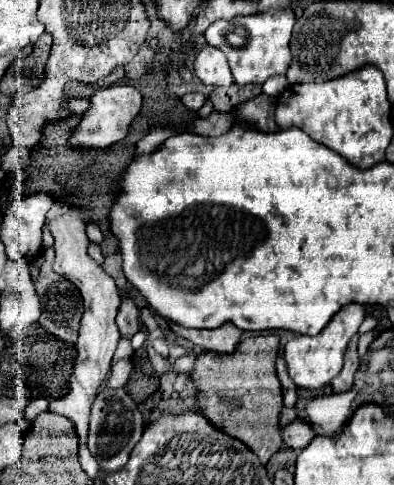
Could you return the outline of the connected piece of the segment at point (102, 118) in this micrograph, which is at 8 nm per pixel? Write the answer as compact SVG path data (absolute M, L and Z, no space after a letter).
M119 83L119 85L111 85L107 89L95 91L95 95L91 97L89 109L81 115L79 129L73 131L73 135L71 135L71 145L83 147L83 151L87 151L87 147L105 149L117 141L121 141L127 135L127 129L129 129L133 117L139 113L139 109L141 109L141 93L133 85Z

